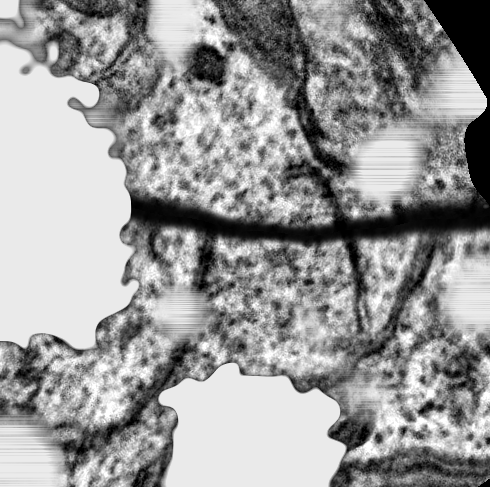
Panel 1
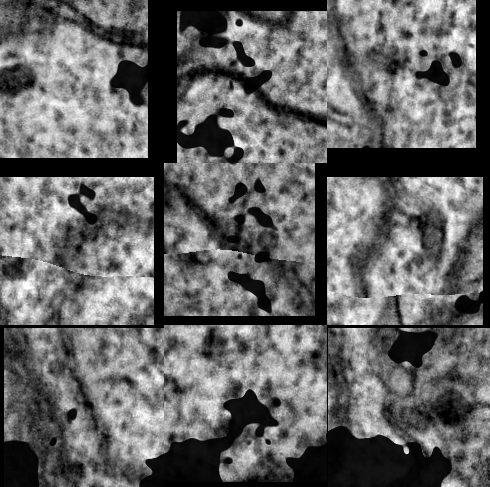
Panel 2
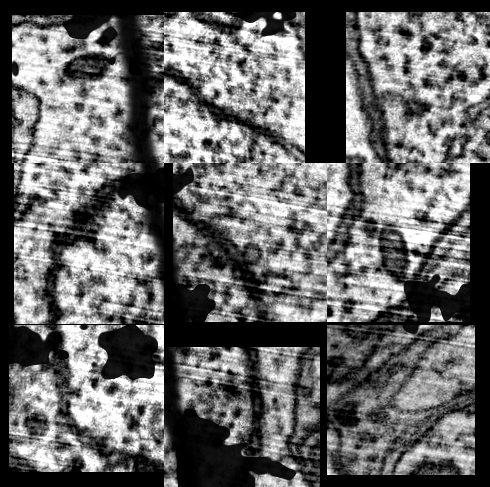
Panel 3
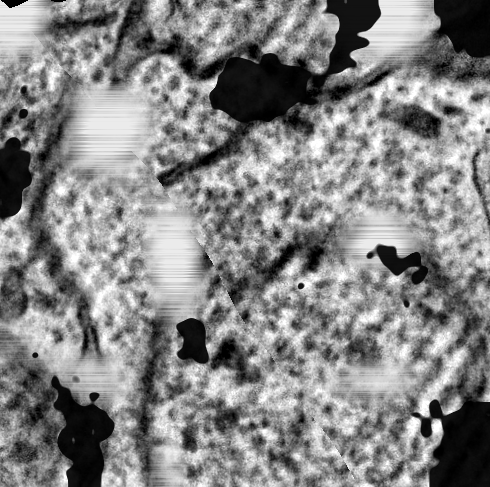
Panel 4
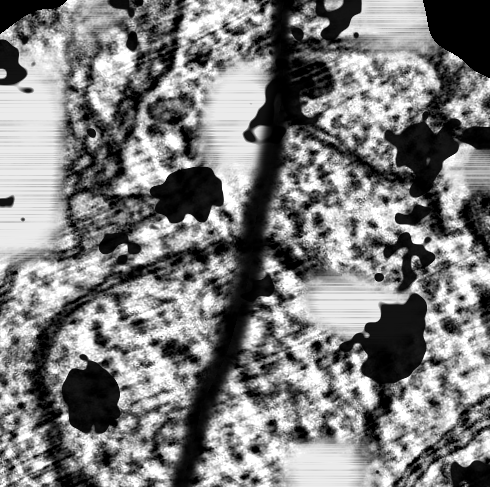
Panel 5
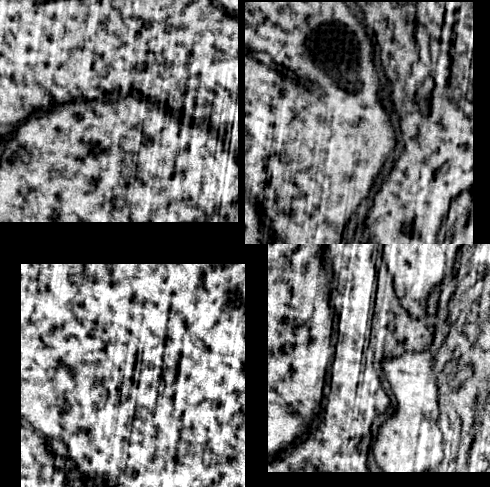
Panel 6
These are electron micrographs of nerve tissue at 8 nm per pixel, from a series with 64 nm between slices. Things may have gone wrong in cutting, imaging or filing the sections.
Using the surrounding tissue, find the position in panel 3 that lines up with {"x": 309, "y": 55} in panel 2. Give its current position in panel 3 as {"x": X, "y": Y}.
{"x": 255, "y": 67}

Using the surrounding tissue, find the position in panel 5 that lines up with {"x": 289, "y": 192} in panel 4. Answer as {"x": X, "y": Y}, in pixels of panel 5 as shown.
{"x": 367, "y": 248}

